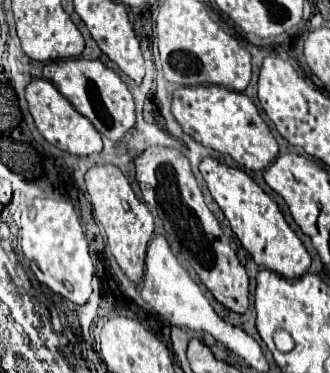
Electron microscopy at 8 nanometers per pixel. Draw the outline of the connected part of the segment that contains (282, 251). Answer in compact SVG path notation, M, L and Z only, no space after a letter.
M212 157L200 163L200 173L210 189L210 195L228 219L234 235L240 239L244 249L252 255L256 265L280 273L282 277L300 277L310 269L310 255L296 233L286 223L278 205L254 183L242 169L228 167Z

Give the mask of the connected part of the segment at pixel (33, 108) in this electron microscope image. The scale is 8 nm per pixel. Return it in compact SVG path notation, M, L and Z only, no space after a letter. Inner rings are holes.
M34 79L34 81L26 87L26 101L28 101L28 105L30 105L30 113L32 113L32 117L34 117L34 123L36 123L38 131L42 133L42 137L44 137L50 145L54 145L54 147L58 147L58 149L62 149L62 151L66 151L66 153L70 153L70 155L78 155L78 157L82 157L82 155L92 155L92 153L100 153L100 151L102 151L100 133L94 129L94 125L92 125L86 117L82 117L82 115L60 95L60 91L58 91L50 81L46 81L46 79Z

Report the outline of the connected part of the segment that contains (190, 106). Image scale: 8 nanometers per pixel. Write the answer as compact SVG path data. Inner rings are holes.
M222 85L178 87L172 95L172 115L192 139L214 151L230 155L238 165L260 171L266 169L278 155L278 143L268 125L260 117L256 105L244 93Z

